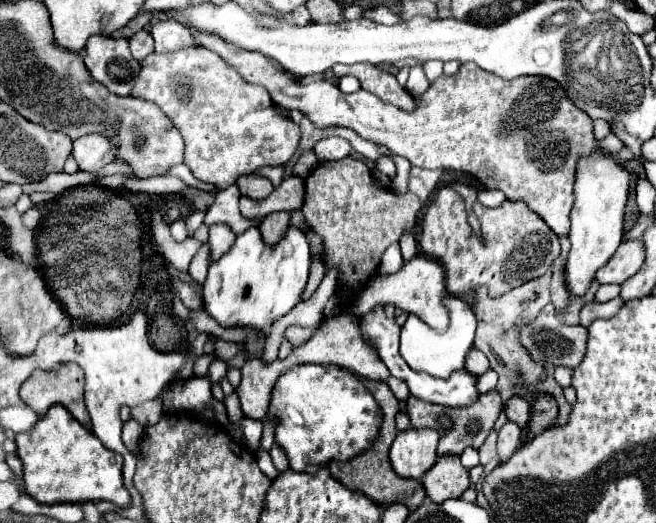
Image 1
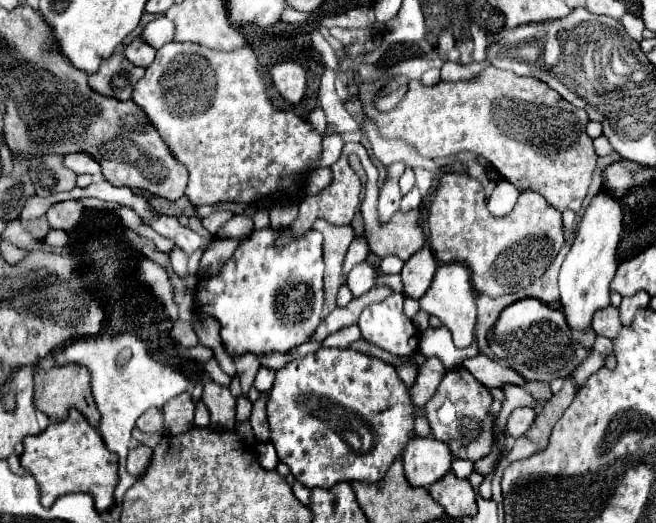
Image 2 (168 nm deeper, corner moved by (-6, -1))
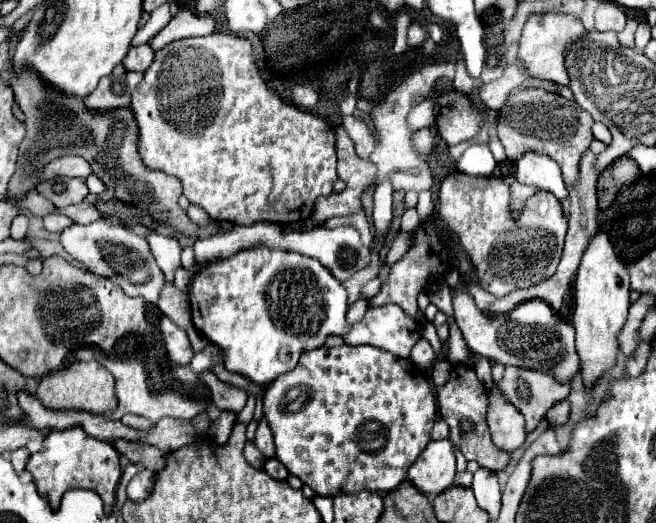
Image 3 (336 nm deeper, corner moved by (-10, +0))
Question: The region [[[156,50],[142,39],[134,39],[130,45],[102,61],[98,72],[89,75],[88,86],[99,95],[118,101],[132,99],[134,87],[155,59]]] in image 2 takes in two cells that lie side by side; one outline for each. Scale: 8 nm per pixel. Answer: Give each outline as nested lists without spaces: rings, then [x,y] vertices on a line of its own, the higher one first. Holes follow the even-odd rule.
[[[134,39],[130,45],[121,48],[122,55],[137,67],[147,68],[155,59],[156,50],[142,39]]]
[[[119,51],[102,61],[98,72],[89,75],[88,86],[99,95],[128,101],[132,99],[134,87],[144,74],[145,68],[132,65]]]

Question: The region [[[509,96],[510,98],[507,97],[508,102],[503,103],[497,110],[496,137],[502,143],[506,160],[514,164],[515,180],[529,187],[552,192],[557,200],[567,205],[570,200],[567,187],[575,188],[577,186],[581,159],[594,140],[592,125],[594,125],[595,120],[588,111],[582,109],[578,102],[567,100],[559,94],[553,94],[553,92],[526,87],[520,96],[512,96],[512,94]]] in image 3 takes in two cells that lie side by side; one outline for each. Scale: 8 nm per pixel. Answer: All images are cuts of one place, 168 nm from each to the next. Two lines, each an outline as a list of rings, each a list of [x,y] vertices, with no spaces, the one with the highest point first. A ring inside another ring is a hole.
[[[526,87],[520,96],[509,96],[508,102],[503,103],[497,110],[496,124],[496,137],[502,143],[506,160],[515,164],[527,152],[547,156],[556,161],[565,185],[575,188],[579,179],[581,159],[594,140],[592,125],[595,120],[592,115],[582,109],[575,100],[567,100],[553,92],[536,90],[535,87]]]
[[[527,152],[513,165],[513,173],[520,184],[552,192],[562,204],[569,203],[570,194],[555,160]]]

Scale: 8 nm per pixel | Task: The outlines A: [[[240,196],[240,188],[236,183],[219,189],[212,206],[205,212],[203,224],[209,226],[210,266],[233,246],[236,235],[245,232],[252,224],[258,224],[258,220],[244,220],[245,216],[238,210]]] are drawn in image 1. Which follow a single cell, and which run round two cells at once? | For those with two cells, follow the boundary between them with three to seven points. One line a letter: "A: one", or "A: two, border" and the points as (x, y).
A: two, border (209, 227), (215, 223), (223, 223), (236, 234)

